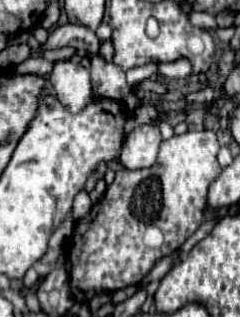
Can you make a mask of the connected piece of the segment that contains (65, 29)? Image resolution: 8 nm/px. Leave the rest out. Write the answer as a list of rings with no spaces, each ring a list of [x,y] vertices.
[[[67,23],[53,31],[53,35],[47,39],[45,49],[57,49],[57,47],[73,47],[73,49],[87,49],[89,53],[99,51],[99,39],[95,33],[79,23]]]

